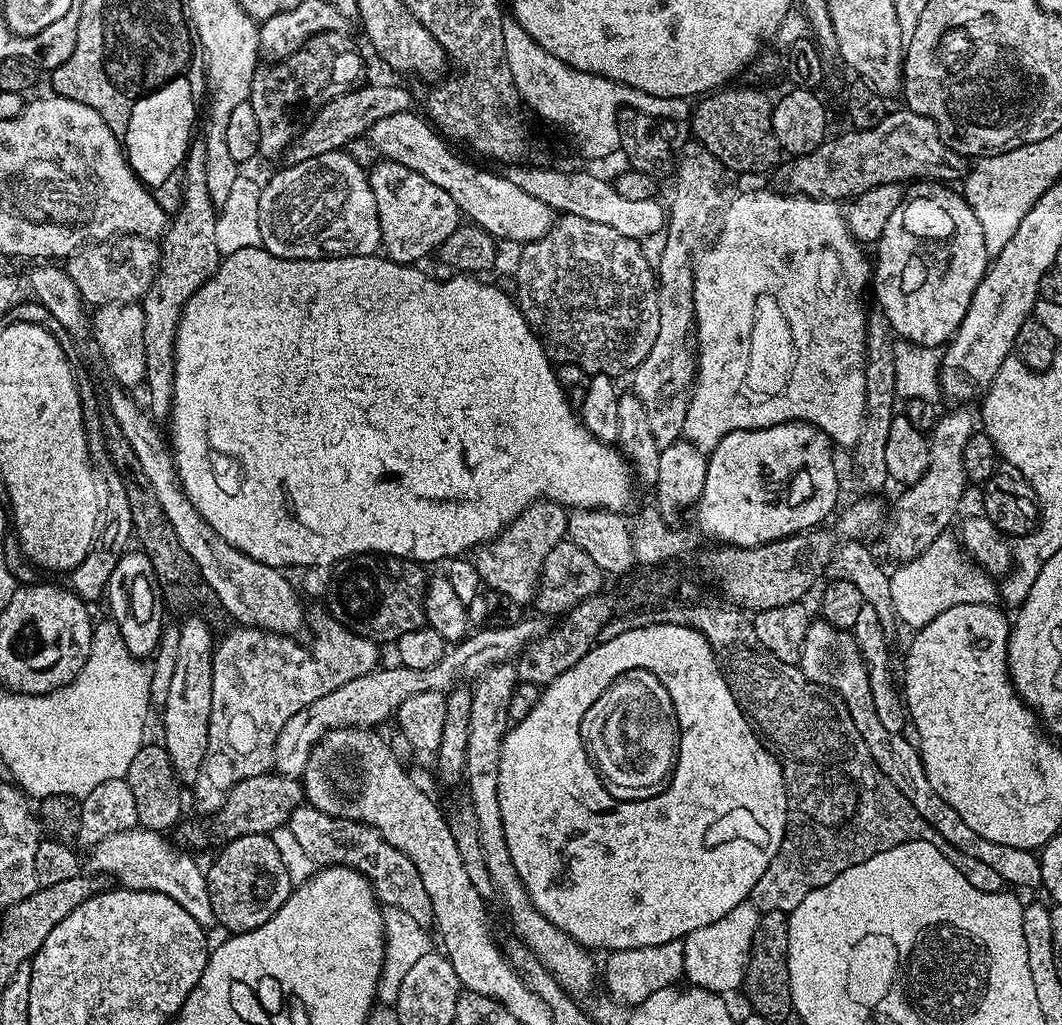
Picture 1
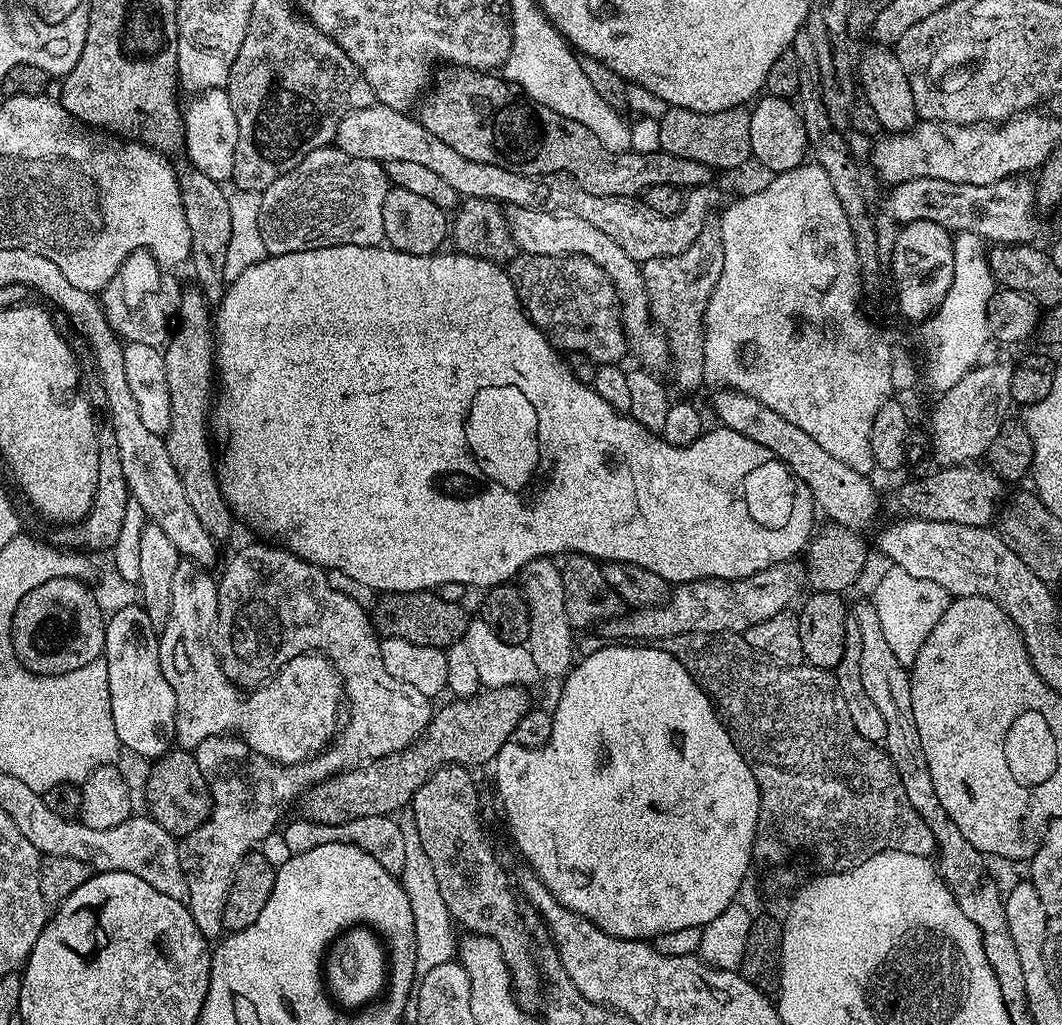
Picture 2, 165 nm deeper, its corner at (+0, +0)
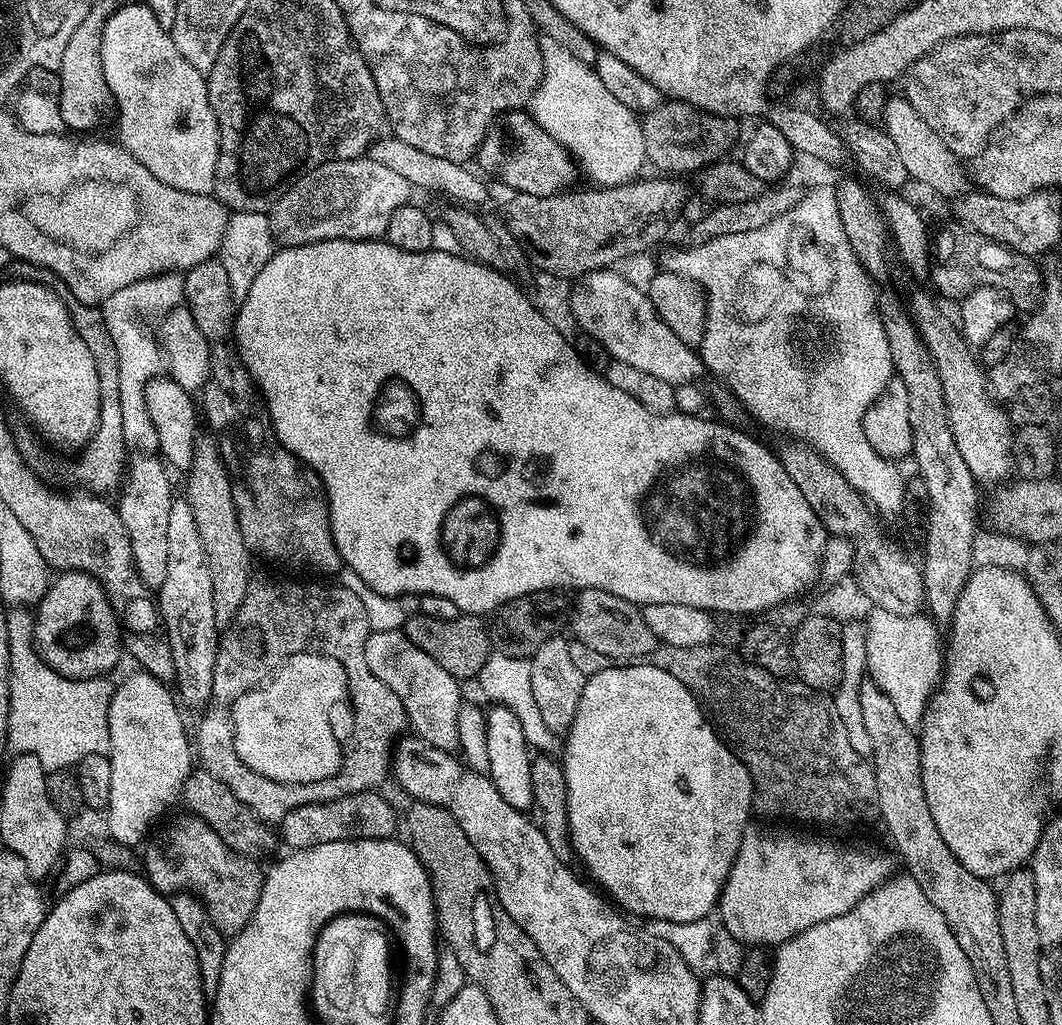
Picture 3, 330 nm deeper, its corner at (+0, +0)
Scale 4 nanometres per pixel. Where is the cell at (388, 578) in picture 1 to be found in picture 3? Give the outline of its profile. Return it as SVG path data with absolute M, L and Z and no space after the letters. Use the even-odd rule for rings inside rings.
M423 614L409 615L402 629L406 638L418 646L418 650L426 650L430 658L434 658L451 676L461 682L476 678L482 670L494 644L490 639L490 628L481 617L461 614L450 621L441 618L428 617ZM484 623L484 624L483 624Z

